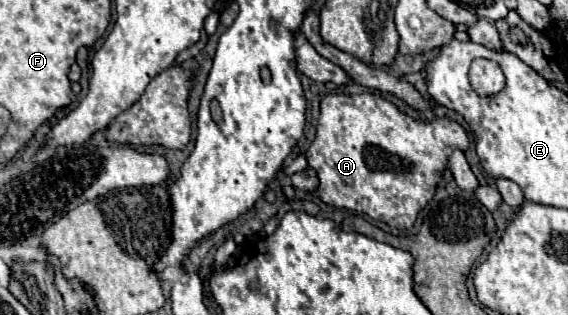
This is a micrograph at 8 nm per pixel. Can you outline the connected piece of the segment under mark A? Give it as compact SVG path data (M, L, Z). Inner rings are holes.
M329 94L321 100L317 134L305 152L305 158L307 166L317 172L319 186L315 188L315 196L319 196L319 200L329 206L363 212L373 220L407 230L415 224L419 210L433 198L441 172L447 166L447 154L451 154L453 148L465 150L467 146L469 138L463 126L457 126L447 118L435 118L425 124L401 114L391 102L375 94Z

